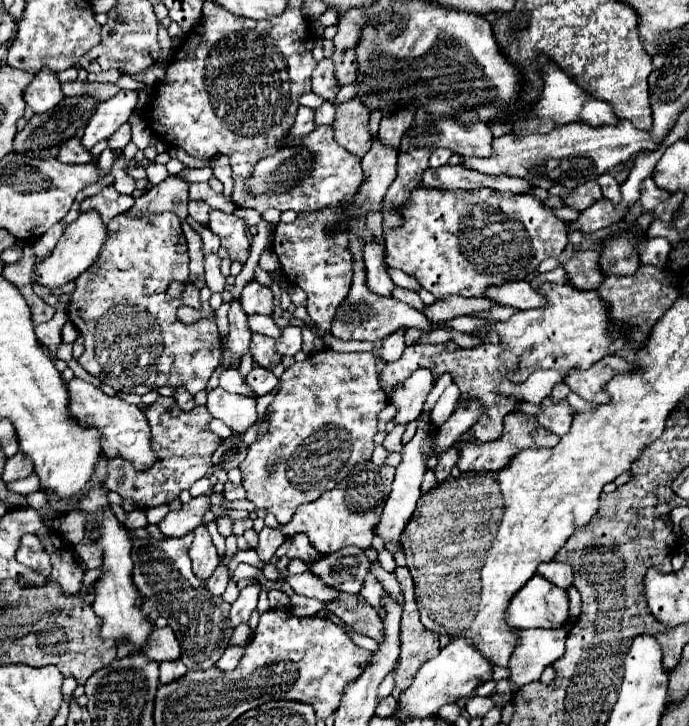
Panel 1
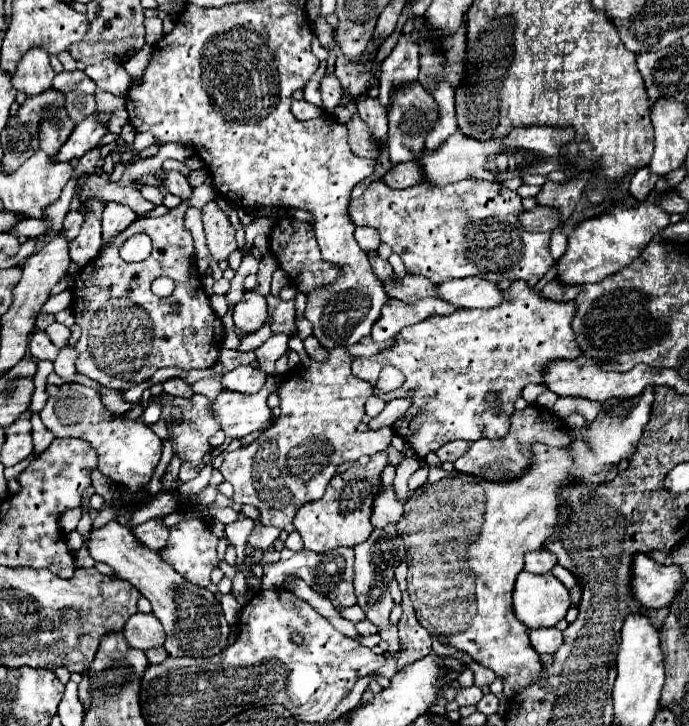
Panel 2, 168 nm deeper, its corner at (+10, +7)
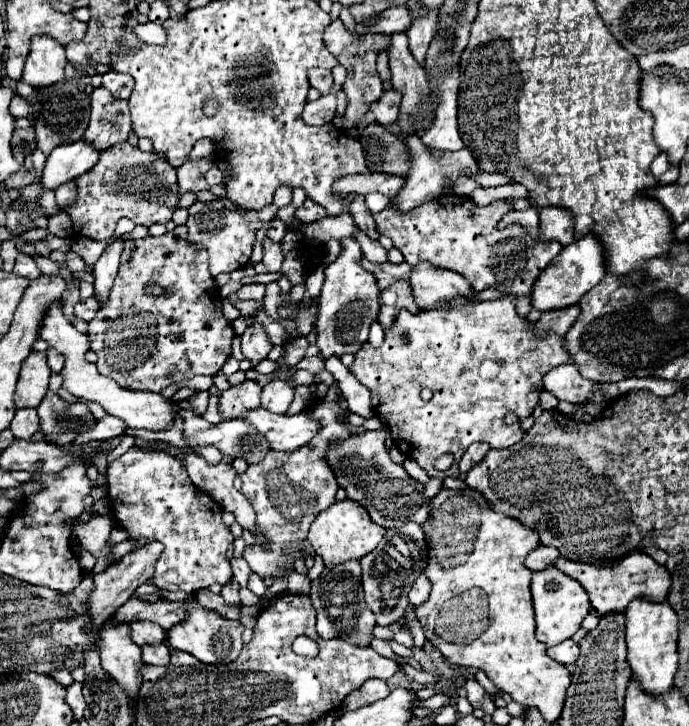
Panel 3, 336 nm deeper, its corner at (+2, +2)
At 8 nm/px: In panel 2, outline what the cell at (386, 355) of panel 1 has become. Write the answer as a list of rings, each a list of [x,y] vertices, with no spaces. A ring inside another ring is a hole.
[[[438,297],[434,299],[422,299],[416,305],[408,305],[404,301],[392,299],[388,305],[384,305],[380,319],[372,327],[372,339],[376,343],[388,341],[400,333],[402,327],[414,325],[426,317],[432,315],[450,315],[458,311],[458,307],[448,305],[446,301],[440,301]]]

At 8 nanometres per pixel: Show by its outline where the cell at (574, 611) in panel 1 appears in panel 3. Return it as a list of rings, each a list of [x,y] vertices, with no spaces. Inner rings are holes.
[[[630,552],[626,558],[612,562],[610,566],[590,566],[590,564],[582,564],[582,562],[572,562],[564,556],[558,556],[558,562],[554,562],[554,566],[558,570],[562,570],[564,574],[570,574],[572,578],[576,578],[586,592],[590,594],[590,602],[592,602],[592,614],[602,616],[602,614],[610,614],[614,610],[626,610],[628,604],[634,598],[650,598],[652,602],[664,602],[668,596],[668,588],[670,588],[670,574],[664,566],[656,564],[648,554],[644,552]]]

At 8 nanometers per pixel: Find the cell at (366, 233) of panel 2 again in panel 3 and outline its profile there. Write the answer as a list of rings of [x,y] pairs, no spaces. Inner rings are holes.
[[[360,194],[360,196],[356,196],[354,200],[352,200],[352,204],[350,204],[350,208],[348,208],[348,212],[350,212],[350,216],[354,218],[354,222],[356,222],[356,226],[358,228],[362,228],[372,240],[378,240],[378,230],[376,230],[376,224],[374,224],[374,218],[372,218],[372,212],[368,210],[368,206],[366,206],[366,202],[364,202],[364,196]]]

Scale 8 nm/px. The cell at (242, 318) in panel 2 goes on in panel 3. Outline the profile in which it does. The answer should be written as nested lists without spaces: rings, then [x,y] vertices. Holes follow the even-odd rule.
[[[254,318],[254,324],[246,328],[242,334],[242,352],[244,358],[252,362],[252,368],[258,366],[262,360],[266,360],[268,352],[272,350],[272,344],[268,340],[268,334],[264,332],[264,326]]]

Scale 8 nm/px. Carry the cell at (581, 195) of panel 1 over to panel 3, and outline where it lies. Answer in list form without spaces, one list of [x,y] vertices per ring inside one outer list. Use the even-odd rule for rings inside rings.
[[[538,208],[540,212],[540,242],[560,242],[562,246],[568,246],[574,242],[574,218],[562,208]]]

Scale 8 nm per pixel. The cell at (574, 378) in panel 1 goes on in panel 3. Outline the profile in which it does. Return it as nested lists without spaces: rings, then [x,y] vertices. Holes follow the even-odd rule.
[[[572,362],[556,366],[554,370],[550,370],[544,380],[544,390],[552,392],[558,400],[564,402],[572,402],[572,404],[582,404],[588,400],[588,396],[598,390],[598,384],[592,380],[586,380],[580,372],[578,366],[574,366]]]

